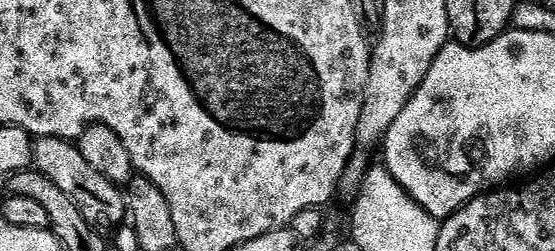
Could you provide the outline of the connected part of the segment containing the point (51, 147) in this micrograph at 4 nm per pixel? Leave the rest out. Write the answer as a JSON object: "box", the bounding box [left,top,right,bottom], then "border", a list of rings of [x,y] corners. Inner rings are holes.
{"box":[34,136,128,230],"border":[[[56,136],[38,137],[34,141],[34,167],[42,176],[49,178],[49,182],[53,182],[57,190],[69,194],[73,206],[81,210],[81,218],[85,218],[85,222],[89,222],[91,228],[104,230],[103,228],[117,227],[122,220],[124,223],[128,211],[120,185],[109,182],[109,178],[97,174],[97,170],[93,170],[89,162],[85,162],[81,150],[72,141],[62,140]]]}

